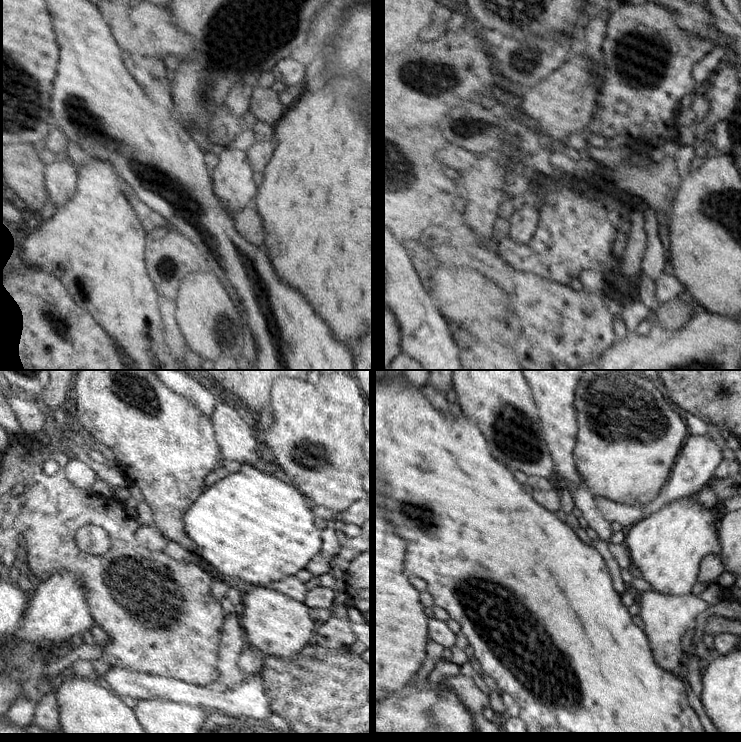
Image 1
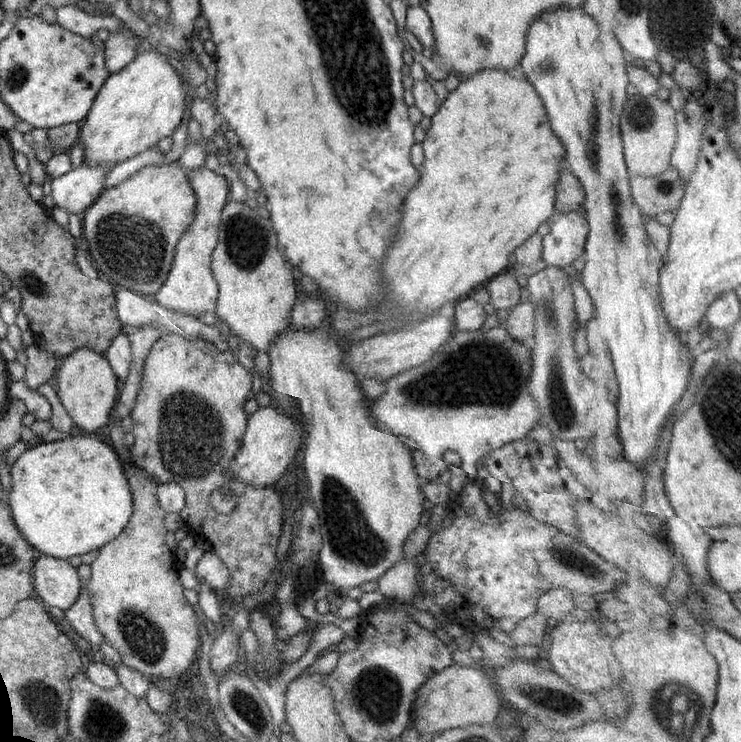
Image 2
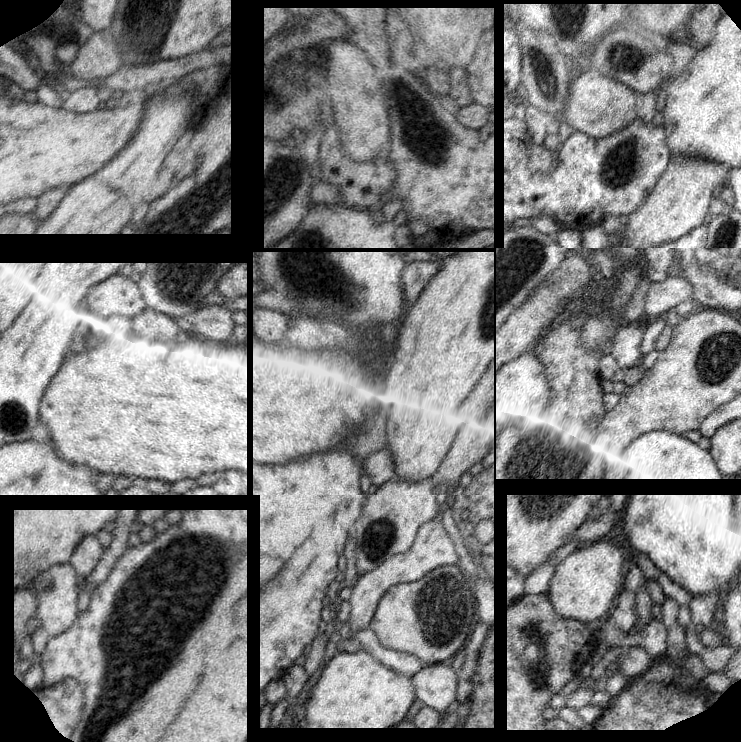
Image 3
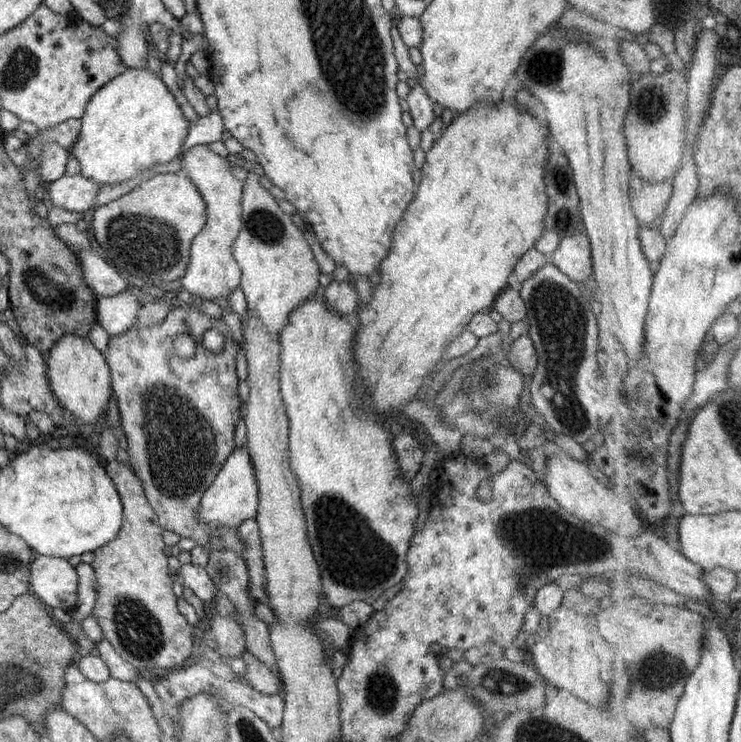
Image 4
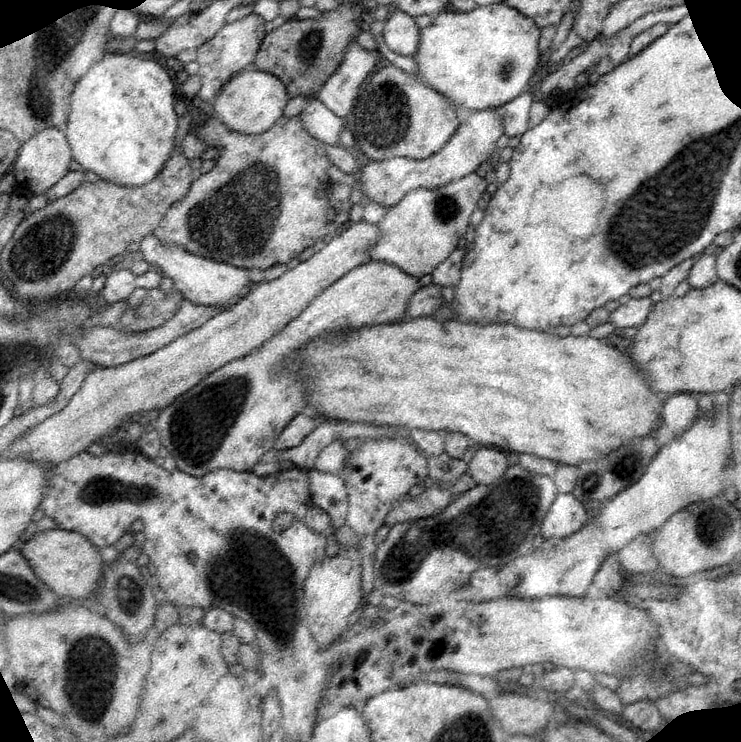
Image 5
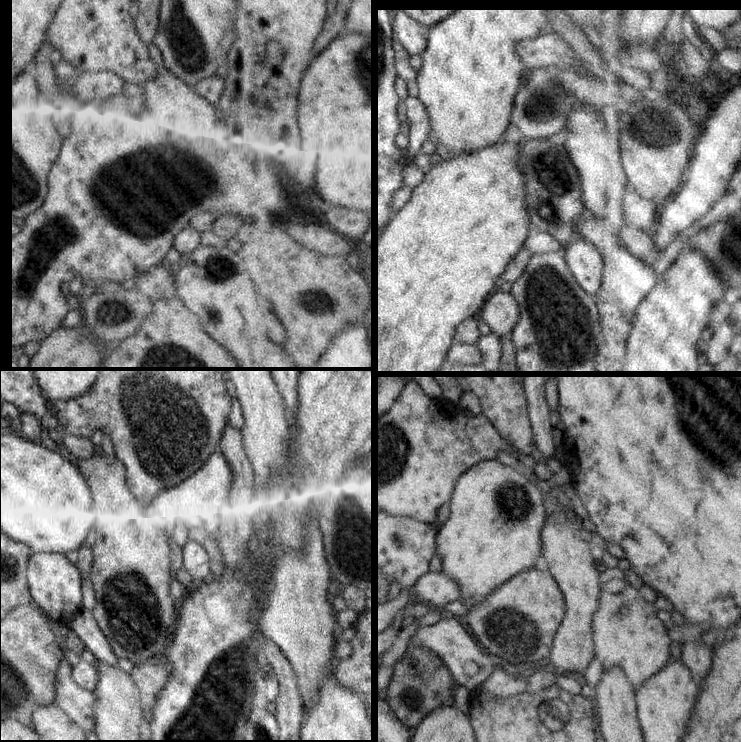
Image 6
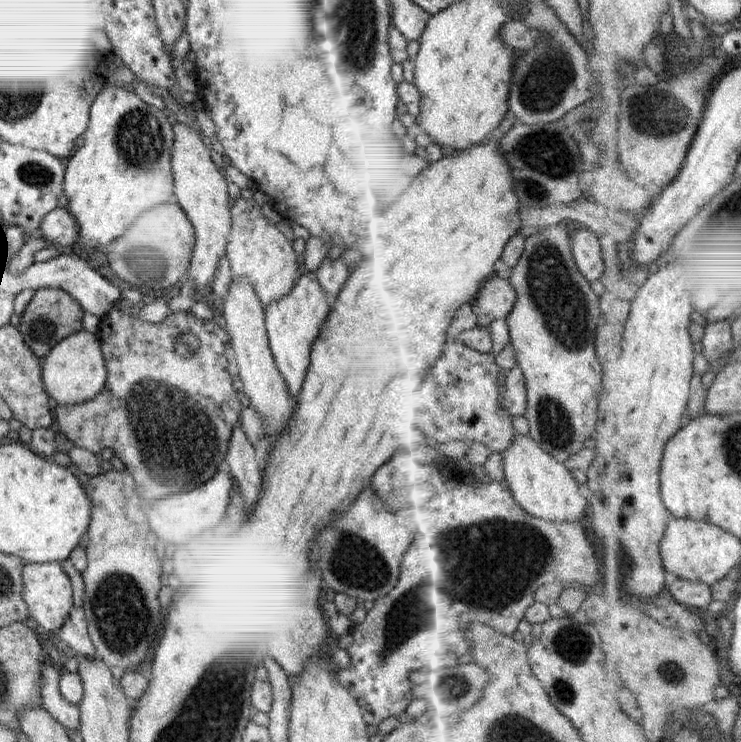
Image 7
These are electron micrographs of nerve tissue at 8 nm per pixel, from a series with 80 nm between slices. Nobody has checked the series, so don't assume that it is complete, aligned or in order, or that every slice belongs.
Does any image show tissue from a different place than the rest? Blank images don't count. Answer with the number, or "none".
none

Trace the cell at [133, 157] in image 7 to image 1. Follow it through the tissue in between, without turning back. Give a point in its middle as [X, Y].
[667, 544]

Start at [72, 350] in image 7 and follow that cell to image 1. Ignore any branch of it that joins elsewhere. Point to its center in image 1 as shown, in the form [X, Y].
[276, 623]

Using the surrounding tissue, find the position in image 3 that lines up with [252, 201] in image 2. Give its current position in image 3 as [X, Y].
[354, 553]

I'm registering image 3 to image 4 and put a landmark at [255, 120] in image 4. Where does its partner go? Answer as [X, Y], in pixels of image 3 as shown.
[297, 615]

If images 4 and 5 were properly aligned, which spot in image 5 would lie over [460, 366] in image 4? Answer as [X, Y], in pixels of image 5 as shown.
[401, 444]

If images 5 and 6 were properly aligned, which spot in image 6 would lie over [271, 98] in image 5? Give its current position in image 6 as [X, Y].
[450, 727]

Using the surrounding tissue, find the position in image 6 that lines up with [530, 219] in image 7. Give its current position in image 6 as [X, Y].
[530, 234]

